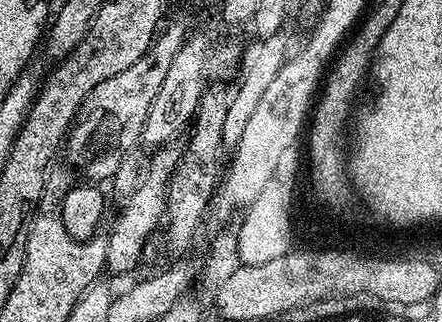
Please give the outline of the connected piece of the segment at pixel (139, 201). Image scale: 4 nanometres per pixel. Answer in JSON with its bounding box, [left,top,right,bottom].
[106,143,181,273]

